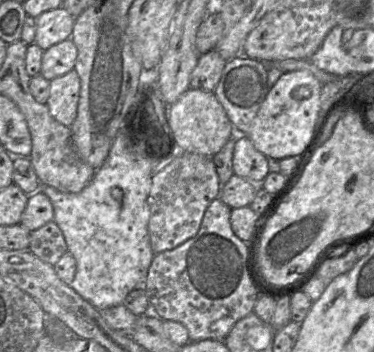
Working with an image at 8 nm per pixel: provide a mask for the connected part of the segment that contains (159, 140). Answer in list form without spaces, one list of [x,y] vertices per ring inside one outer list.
[[[143,87],[105,161],[82,191],[63,193],[44,184],[38,188],[50,199],[54,209],[53,221],[61,229],[67,249],[76,260],[76,272],[70,287],[98,310],[118,306],[132,290],[145,289],[148,270],[155,256],[148,231],[148,196],[153,175],[171,156],[164,135],[165,121],[157,114],[152,100],[145,93]]]

